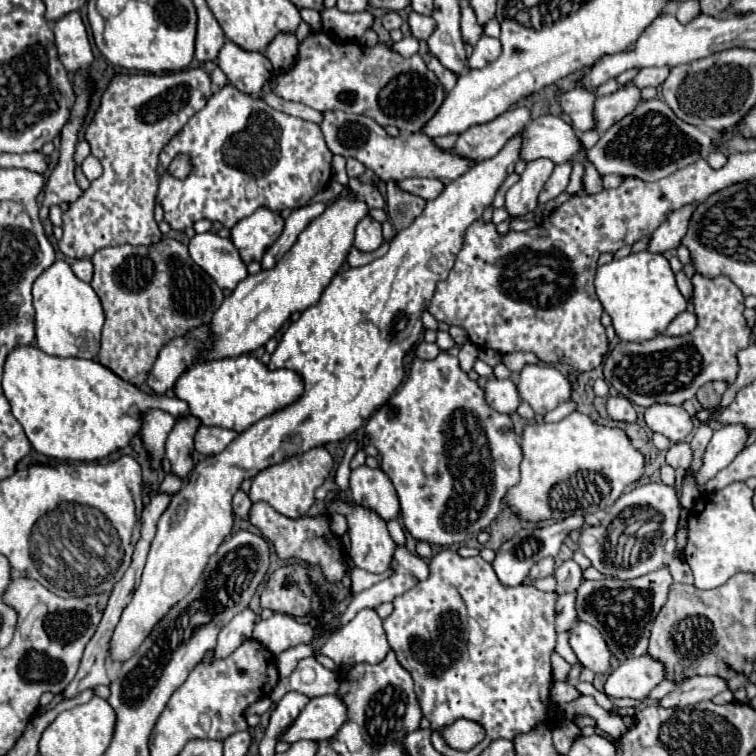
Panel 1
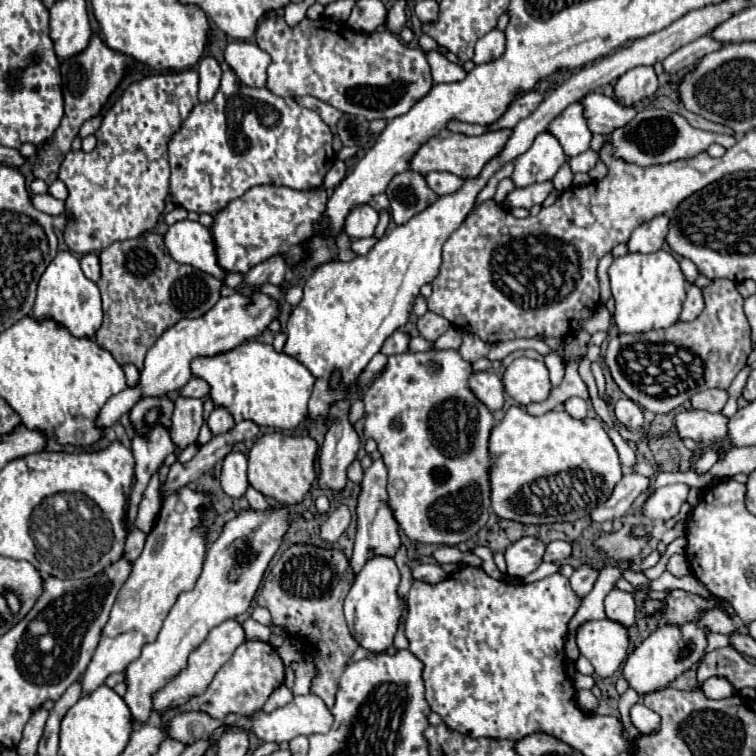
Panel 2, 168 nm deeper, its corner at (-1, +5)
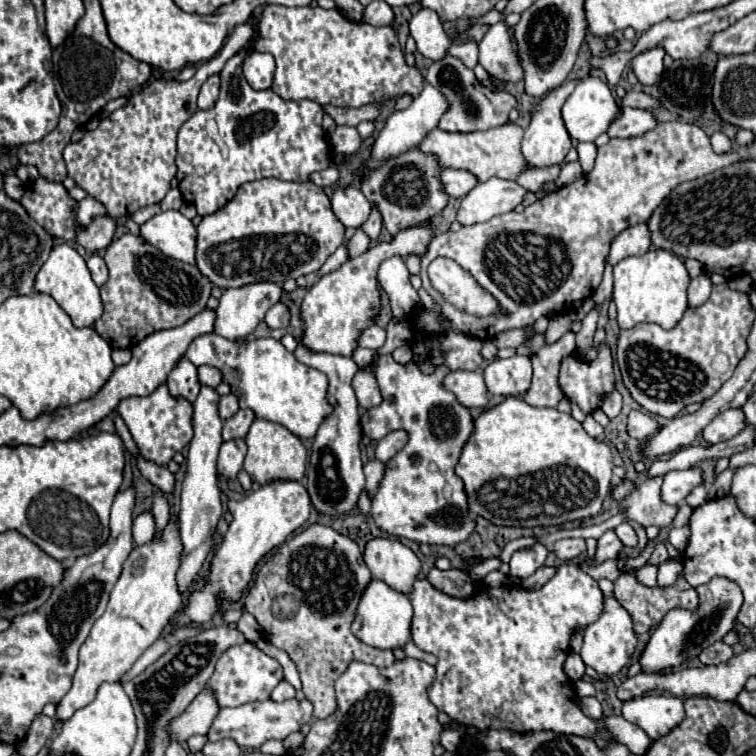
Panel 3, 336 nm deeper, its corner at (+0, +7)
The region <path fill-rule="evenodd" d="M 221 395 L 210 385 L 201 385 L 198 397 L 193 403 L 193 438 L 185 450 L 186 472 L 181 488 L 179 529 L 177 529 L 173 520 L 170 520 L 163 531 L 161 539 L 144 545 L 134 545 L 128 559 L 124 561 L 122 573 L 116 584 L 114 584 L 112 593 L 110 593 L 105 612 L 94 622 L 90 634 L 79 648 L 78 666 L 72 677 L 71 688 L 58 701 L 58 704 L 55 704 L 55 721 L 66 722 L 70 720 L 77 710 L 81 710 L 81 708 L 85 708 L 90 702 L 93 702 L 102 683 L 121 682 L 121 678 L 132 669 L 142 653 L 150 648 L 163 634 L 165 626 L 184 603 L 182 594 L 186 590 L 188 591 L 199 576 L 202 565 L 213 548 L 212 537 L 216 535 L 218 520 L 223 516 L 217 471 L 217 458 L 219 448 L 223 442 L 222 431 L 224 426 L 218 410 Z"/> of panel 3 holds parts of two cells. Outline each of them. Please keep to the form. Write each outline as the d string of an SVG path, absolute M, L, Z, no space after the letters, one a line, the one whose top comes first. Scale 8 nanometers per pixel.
M201 385L196 401L193 403L193 438L185 450L186 472L182 482L179 535L182 542L180 565L176 574L178 592L184 594L192 586L210 550L213 548L212 537L216 535L216 525L223 516L221 489L218 486L217 458L223 442L224 422L219 414L222 394L210 385Z
M170 520L166 525L161 539L148 542L148 544L144 545L134 545L128 559L124 561L122 573L116 584L114 584L112 593L110 593L105 612L94 622L92 629L90 629L90 634L88 634L86 640L84 640L79 648L78 666L72 677L71 688L58 701L58 704L55 704L55 721L66 722L70 720L77 710L81 710L81 708L85 708L90 702L93 702L102 683L121 682L121 678L132 669L132 666L140 659L142 653L160 638L165 626L175 616L176 611L182 606L182 603L184 603L182 594L178 592L176 582L176 574L181 564L181 554L182 542L180 540L179 529L177 529L173 520Z

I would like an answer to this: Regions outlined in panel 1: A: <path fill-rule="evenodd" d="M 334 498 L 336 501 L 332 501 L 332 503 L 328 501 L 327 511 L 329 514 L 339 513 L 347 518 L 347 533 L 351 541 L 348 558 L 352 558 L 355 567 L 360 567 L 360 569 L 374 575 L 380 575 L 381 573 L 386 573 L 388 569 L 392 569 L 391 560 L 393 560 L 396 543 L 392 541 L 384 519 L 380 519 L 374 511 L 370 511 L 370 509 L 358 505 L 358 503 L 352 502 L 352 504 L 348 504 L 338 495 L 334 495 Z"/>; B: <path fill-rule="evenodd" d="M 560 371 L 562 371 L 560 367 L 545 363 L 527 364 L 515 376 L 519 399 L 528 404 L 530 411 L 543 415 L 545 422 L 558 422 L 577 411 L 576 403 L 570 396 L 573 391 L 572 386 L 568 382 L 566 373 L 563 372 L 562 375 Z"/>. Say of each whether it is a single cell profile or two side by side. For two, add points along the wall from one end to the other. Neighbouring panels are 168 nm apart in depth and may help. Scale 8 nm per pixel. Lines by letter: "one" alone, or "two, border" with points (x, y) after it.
A: one
B: two, border (570, 398), (560, 402), (544, 416)

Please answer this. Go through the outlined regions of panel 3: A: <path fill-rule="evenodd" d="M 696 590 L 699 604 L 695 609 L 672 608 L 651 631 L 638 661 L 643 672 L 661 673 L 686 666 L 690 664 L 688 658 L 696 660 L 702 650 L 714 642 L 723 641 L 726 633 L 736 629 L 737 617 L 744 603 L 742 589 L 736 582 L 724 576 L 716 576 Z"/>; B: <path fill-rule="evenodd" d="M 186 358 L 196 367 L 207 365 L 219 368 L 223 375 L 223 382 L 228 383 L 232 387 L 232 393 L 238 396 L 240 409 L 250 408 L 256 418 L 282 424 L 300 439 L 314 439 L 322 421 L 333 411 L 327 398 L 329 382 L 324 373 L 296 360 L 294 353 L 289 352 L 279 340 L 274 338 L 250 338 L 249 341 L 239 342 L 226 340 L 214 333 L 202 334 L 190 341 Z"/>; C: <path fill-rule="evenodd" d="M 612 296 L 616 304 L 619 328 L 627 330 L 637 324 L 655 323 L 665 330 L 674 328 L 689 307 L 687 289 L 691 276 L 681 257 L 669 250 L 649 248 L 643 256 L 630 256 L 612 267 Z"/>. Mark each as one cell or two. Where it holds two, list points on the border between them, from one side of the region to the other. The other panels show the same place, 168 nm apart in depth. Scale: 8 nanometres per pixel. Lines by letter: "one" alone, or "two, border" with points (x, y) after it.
A: one
B: one
C: one

